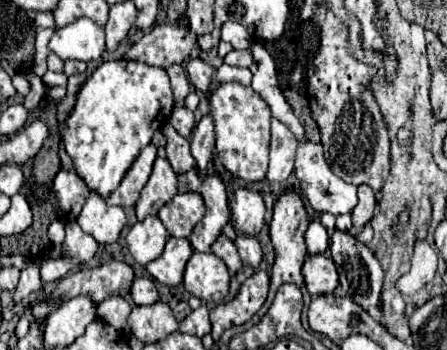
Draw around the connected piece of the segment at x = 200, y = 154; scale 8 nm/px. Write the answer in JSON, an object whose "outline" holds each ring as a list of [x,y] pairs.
{"outline":[[[206,114],[196,130],[194,130],[194,136],[192,136],[192,144],[190,144],[190,150],[192,150],[192,156],[196,160],[196,166],[206,172],[210,160],[212,160],[212,154],[214,154],[214,144],[216,144],[216,138],[214,138],[214,124],[212,124],[212,114]]]}

